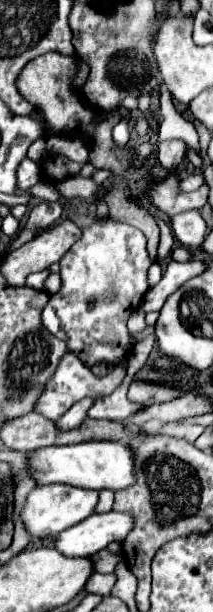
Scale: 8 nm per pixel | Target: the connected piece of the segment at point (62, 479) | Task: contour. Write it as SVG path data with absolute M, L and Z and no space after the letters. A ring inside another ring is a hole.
M88 440L72 446L48 446L34 450L30 456L30 470L38 484L70 484L92 490L126 490L136 484L134 450L128 444L112 440Z

